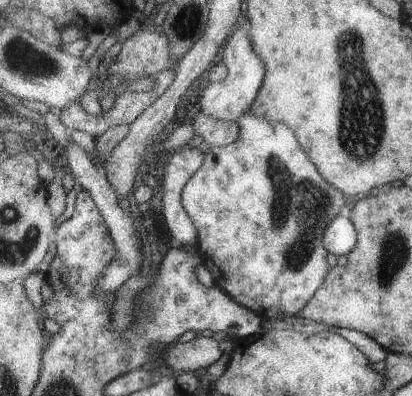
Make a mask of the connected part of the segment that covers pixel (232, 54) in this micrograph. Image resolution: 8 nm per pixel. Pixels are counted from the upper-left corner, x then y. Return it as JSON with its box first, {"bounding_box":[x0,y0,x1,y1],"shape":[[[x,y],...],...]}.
{"bounding_box":[195,27,268,123],"shape":[[[241,27],[230,37],[226,49],[225,60],[229,67],[229,75],[220,83],[208,83],[201,93],[201,101],[195,107],[196,113],[202,112],[216,119],[238,123],[244,115],[248,115],[259,98],[264,81],[268,77],[268,64],[258,53],[252,41],[251,29]]]}

